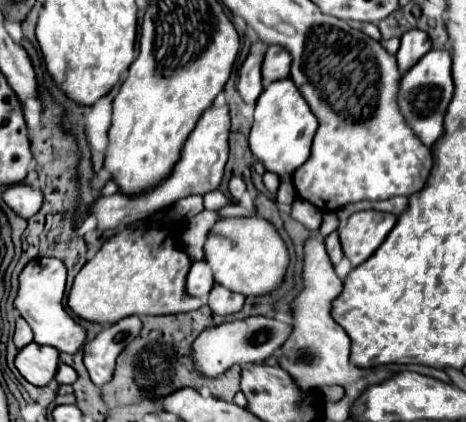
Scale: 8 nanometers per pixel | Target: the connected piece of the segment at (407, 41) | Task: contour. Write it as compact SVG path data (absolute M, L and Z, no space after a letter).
M420 29L406 31L406 33L400 37L400 49L398 49L398 53L396 53L400 73L404 73L404 71L408 71L412 65L416 65L418 59L424 57L430 49L432 49L430 37L428 37L424 31L420 31Z

